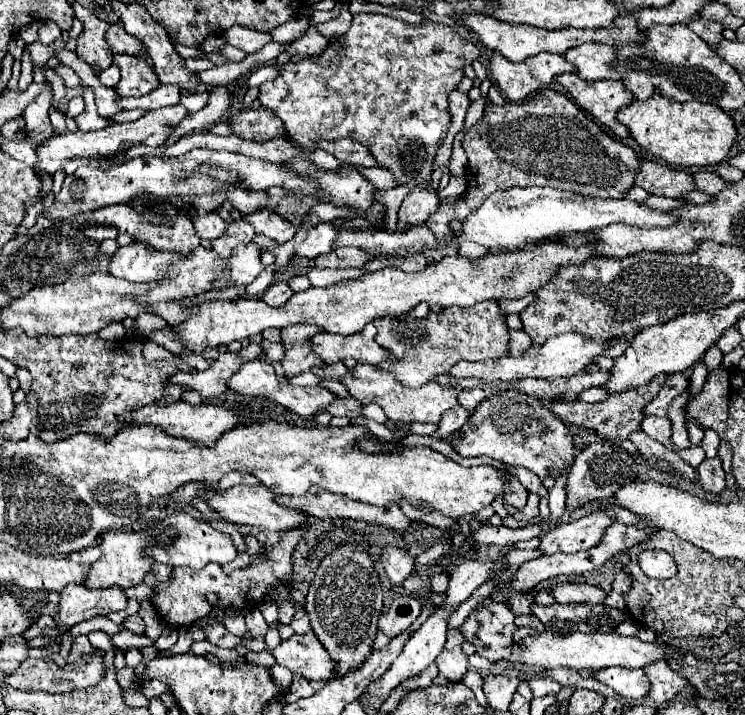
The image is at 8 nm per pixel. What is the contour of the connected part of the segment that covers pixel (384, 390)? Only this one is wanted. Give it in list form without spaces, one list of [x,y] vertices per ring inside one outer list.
[[[356,364],[350,374],[340,376],[338,380],[346,386],[350,396],[356,398],[362,406],[378,404],[384,410],[386,418],[392,420],[392,422],[404,422],[404,424],[434,422],[434,424],[438,424],[442,414],[458,404],[454,388],[442,388],[436,382],[428,382],[422,388],[416,388],[416,390],[404,388],[390,372],[384,372],[384,370],[380,370],[378,366],[372,366],[372,364]]]

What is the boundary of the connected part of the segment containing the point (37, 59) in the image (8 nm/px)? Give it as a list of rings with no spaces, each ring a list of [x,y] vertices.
[[[60,38],[60,40],[58,40],[58,42],[54,42],[52,46],[44,46],[44,44],[40,44],[40,42],[34,42],[34,44],[26,46],[26,48],[28,48],[28,52],[30,52],[30,56],[32,56],[32,62],[34,62],[34,64],[38,64],[38,66],[46,66],[48,58],[52,58],[52,56],[54,56],[54,50],[64,48],[64,40]]]

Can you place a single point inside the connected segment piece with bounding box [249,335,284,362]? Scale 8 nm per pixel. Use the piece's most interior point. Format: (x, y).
(275, 351)

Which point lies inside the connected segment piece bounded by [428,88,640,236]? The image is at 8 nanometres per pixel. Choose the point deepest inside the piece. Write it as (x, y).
(559, 146)

